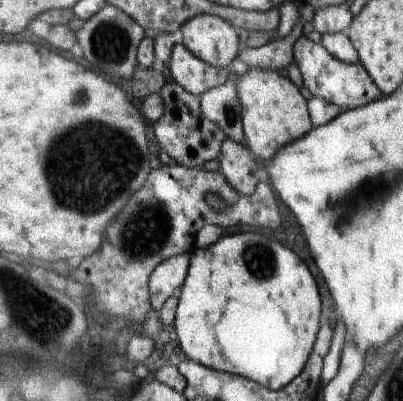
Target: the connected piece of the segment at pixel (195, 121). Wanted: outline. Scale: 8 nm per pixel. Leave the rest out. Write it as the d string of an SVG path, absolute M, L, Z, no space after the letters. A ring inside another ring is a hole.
M175 81L166 82L159 93L163 100L164 114L153 127L162 150L179 165L190 168L200 169L208 160L214 160L219 155L226 136L218 125L214 125L204 116L199 98Z

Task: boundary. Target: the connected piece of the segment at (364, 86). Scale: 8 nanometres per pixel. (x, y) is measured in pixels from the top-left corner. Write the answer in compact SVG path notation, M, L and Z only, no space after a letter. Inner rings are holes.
M304 34L293 46L293 58L302 74L303 86L313 97L323 98L344 110L355 109L382 98L382 91L374 84L366 69L359 62L346 64L330 56L322 43L314 43Z

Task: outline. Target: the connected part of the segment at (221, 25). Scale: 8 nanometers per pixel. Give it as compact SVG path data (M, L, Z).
M197 14L181 26L183 45L196 57L216 68L230 66L241 44L236 29L222 18Z

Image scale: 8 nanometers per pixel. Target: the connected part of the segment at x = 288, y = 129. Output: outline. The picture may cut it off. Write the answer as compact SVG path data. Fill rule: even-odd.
M258 67L250 68L238 79L237 93L245 134L244 144L261 164L271 161L283 146L302 138L314 127L307 100L300 91L287 77Z

